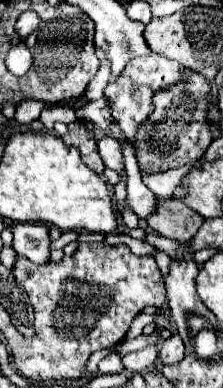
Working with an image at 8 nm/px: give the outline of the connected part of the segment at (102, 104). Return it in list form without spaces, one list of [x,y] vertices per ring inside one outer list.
[[[105,97],[90,101],[86,106],[76,109],[77,119],[89,121],[98,126],[105,134],[109,134],[109,125],[112,121],[111,109]]]

